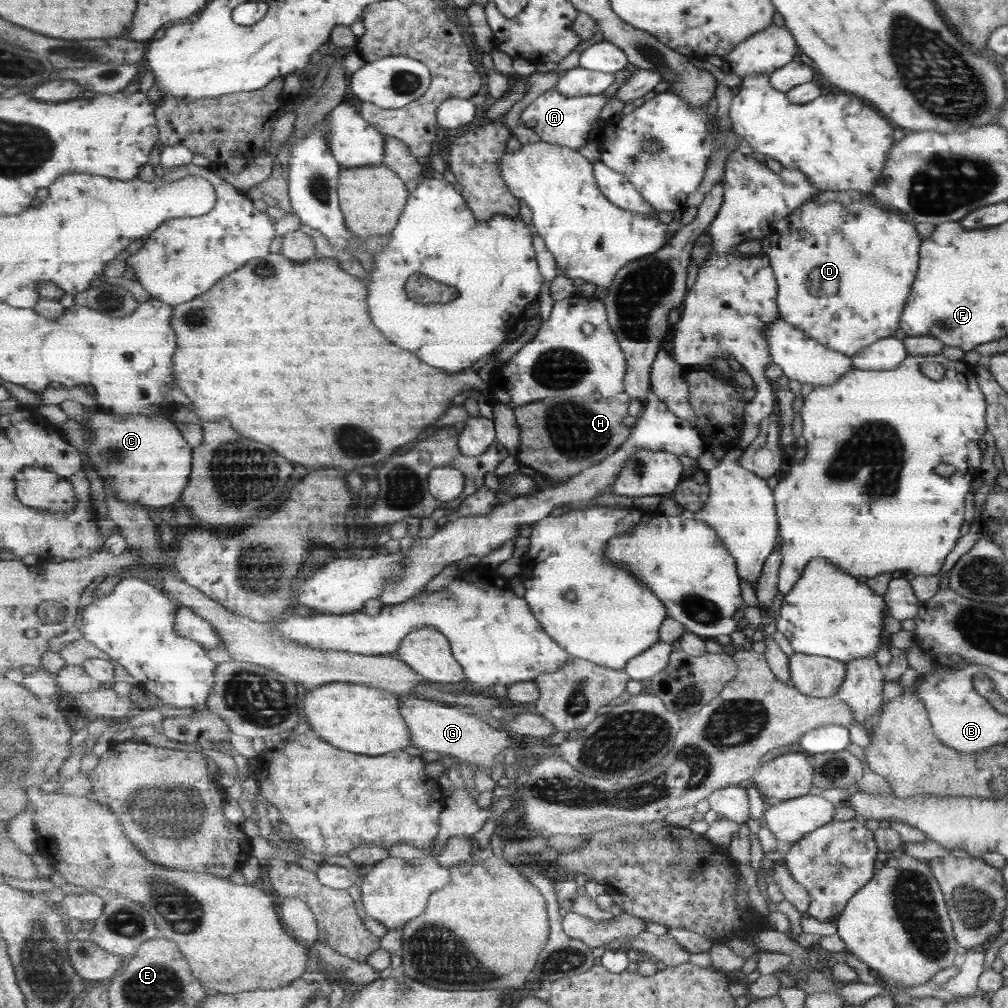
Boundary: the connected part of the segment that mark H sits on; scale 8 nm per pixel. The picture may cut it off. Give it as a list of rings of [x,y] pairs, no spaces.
[[[624,391],[614,398],[602,396],[596,399],[594,395],[552,397],[516,407],[518,423],[522,429],[522,450],[513,461],[513,465],[522,464],[535,469],[556,482],[567,482],[570,478],[588,471],[612,456],[631,439],[633,426],[624,424],[624,418],[630,416],[630,402],[632,402],[632,395]]]

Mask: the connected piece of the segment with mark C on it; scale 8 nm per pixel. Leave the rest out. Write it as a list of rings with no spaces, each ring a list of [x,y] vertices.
[[[91,412],[88,416],[86,423],[90,430],[94,430],[94,438],[91,437],[92,441],[89,444],[87,451],[88,461],[86,464],[93,466],[94,470],[103,478],[105,483],[111,482],[115,486],[115,492],[120,499],[128,501],[130,503],[142,503],[143,505],[149,506],[150,508],[164,508],[164,506],[170,506],[170,504],[180,504],[180,498],[186,490],[186,486],[190,484],[190,474],[192,474],[192,458],[194,458],[194,450],[192,446],[188,444],[188,440],[184,438],[182,430],[170,420],[170,416],[162,413],[156,413],[156,415],[129,415],[128,418],[123,419],[123,416],[112,416],[113,413],[105,412]]]

